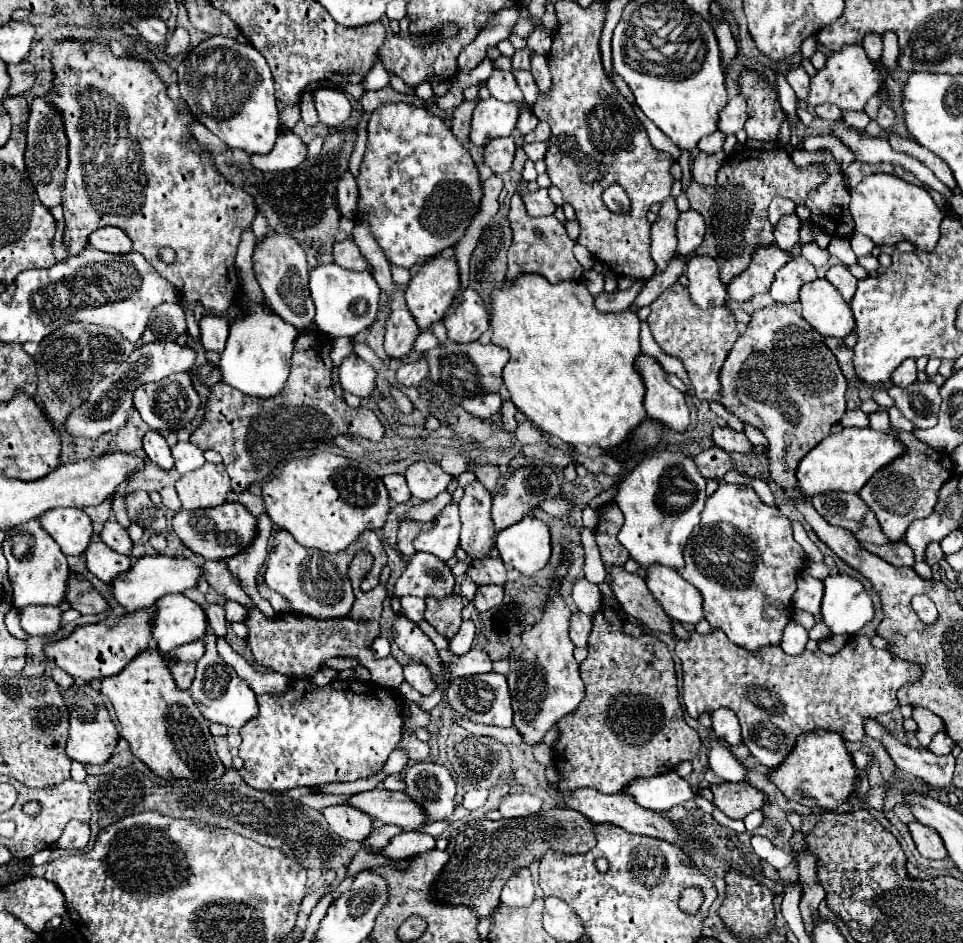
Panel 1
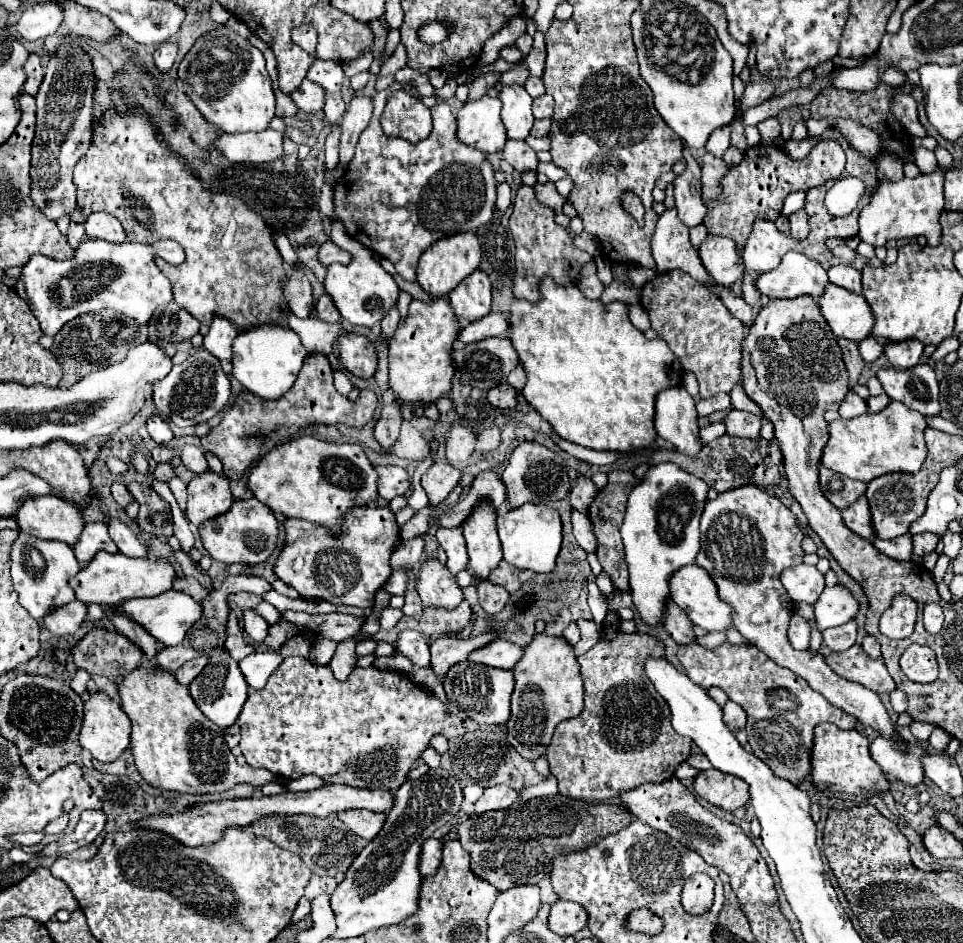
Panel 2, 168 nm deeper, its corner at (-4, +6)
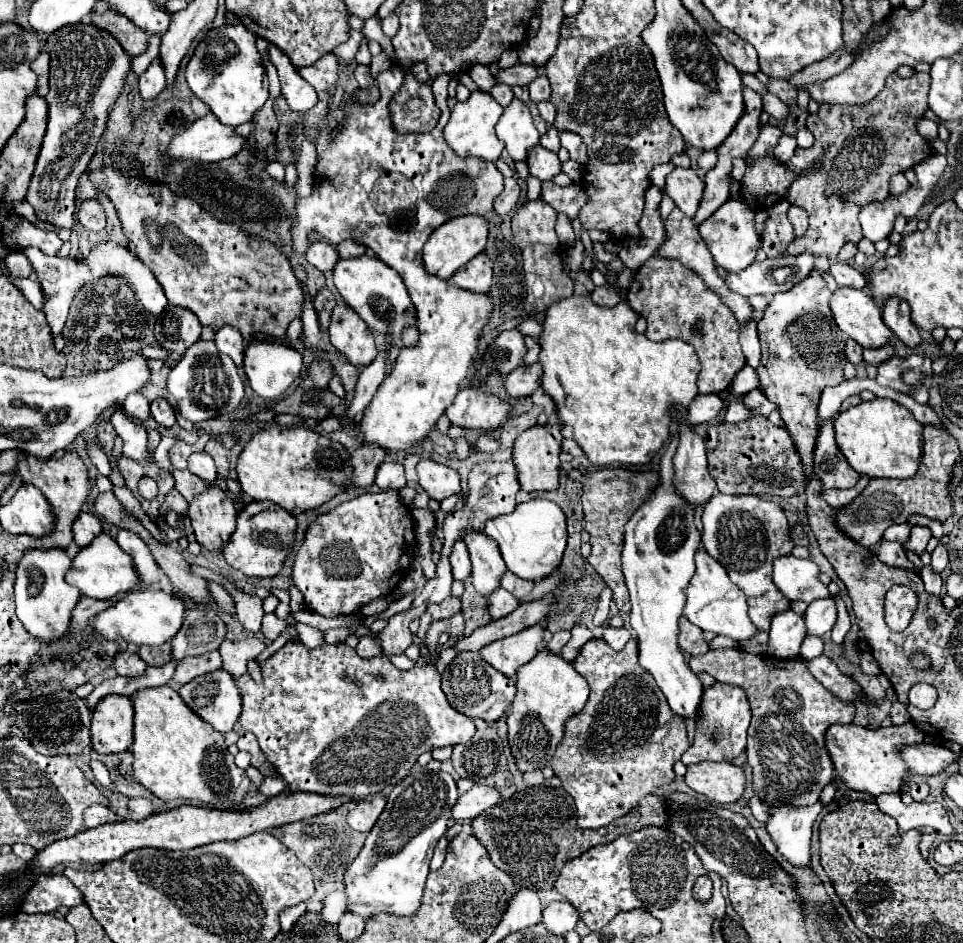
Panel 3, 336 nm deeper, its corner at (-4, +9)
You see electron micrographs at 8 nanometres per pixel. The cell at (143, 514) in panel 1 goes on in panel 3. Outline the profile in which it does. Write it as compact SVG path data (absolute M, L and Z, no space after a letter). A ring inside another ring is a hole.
M172 489L166 495L166 501L160 507L160 515L158 515L156 525L160 531L166 533L166 537L170 541L192 535L192 525L188 519L188 501L182 499L182 495L178 495L176 489Z

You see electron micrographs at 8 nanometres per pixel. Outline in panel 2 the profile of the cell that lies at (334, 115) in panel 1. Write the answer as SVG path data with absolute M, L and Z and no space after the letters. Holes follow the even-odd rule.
M308 78L302 82L302 86L290 94L292 100L296 102L296 106L302 110L302 112L318 112L324 108L324 102L326 102L326 90L314 82L310 82Z

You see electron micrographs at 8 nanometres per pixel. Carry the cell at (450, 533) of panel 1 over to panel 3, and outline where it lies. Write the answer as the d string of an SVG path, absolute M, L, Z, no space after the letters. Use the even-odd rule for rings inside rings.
M464 541L454 545L454 551L450 555L450 563L452 563L452 575L456 581L466 581L470 577L472 565L470 565L470 557L468 557Z

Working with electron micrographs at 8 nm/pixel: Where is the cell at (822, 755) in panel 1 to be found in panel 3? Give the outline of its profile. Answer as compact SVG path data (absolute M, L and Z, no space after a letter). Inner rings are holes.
M904 723L900 727L878 727L866 729L860 725L832 725L826 733L826 747L832 757L834 769L838 777L856 791L866 791L872 797L882 793L900 793L904 785L904 777L908 775L908 765L900 757L900 751L908 745L924 743L922 731L914 727L914 723Z

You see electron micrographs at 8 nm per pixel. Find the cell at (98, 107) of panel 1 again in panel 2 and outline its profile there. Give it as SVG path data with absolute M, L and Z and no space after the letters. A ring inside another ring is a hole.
M136 104L124 112L118 108L108 108L102 112L100 122L94 122L92 126L92 142L88 152L74 166L74 186L78 192L76 202L84 218L94 212L108 212L122 222L130 242L154 244L162 238L172 238L184 248L186 260L182 266L172 266L158 256L154 262L172 282L174 302L202 324L210 324L214 316L222 316L246 330L280 320L280 308L288 308L280 288L280 282L286 276L286 270L282 268L284 260L274 246L272 232L266 222L238 196L210 192L186 166L186 160L170 150L170 144L162 138L158 126L152 122L150 114L142 110L142 106Z

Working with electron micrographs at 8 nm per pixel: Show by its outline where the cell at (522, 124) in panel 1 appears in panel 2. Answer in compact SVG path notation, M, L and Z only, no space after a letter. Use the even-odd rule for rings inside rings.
M544 94L540 98L534 100L534 118L552 118L552 108L554 108L554 100L550 98L550 94Z

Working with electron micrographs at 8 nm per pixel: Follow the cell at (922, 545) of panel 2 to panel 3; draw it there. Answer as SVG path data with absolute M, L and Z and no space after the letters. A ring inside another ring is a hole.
M912 527L910 537L908 537L908 541L904 543L904 549L912 551L912 553L916 553L916 555L922 555L922 553L926 551L926 545L928 545L930 537L932 537L932 533L930 533L928 527Z

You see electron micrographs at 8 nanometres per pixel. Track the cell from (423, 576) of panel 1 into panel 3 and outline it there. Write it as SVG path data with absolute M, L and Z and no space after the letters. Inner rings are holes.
M448 597L442 603L430 603L426 613L420 617L420 633L416 633L416 635L424 641L426 639L426 631L428 631L432 621L448 619L448 617L456 615L458 611L460 611L460 599L458 597Z

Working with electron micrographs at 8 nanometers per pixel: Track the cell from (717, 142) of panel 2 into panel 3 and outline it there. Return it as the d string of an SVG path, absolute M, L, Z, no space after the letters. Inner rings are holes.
M704 151L702 155L700 155L700 159L698 159L698 167L700 167L700 171L710 171L712 167L716 165L716 151Z

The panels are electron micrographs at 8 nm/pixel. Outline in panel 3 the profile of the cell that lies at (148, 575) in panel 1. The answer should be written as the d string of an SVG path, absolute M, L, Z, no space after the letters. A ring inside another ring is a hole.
M100 533L92 539L90 547L82 547L72 559L72 567L66 573L66 583L78 587L84 597L112 599L118 593L134 589L138 585L138 575L134 575L134 563L130 555L126 555L108 533Z

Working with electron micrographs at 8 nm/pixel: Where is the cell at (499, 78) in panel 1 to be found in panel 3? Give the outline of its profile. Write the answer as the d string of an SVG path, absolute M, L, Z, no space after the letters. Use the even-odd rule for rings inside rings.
M514 99L510 107L506 107L496 125L496 135L504 141L514 161L526 161L528 151L540 143L540 133L532 123L532 115L520 99Z

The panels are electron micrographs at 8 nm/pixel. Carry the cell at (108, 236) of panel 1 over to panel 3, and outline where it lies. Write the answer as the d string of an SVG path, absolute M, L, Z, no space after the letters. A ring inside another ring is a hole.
M86 199L78 207L78 223L90 231L100 231L106 225L106 213L96 199Z

